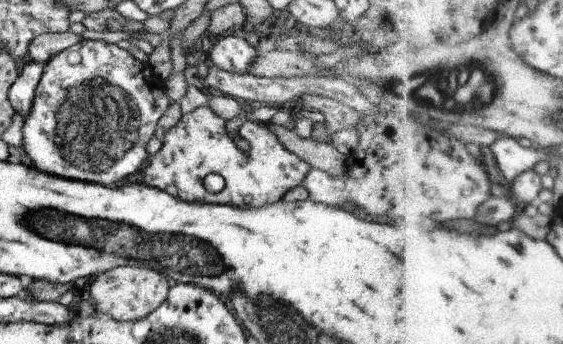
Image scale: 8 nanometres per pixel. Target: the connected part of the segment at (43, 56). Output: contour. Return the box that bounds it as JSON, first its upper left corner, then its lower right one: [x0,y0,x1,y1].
[28,31,83,63]

